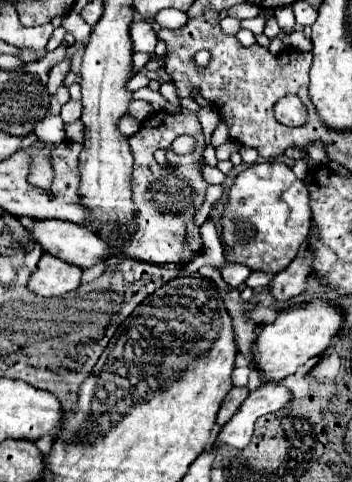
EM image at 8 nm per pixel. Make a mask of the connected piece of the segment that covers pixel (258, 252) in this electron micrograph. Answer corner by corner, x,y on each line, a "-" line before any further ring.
276,159
256,163
248,169
244,169
234,179
234,183
228,191
228,203
224,205
222,225
224,225
224,241
230,249
226,253
228,261
242,263
254,271
280,273
298,255
302,243
306,243
310,229
312,229
312,213
308,209
308,189
304,185
304,181
300,181
286,163
276,161

